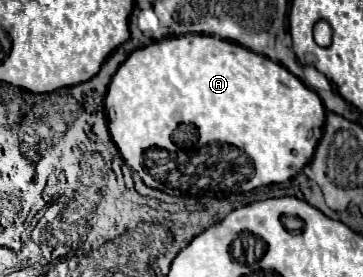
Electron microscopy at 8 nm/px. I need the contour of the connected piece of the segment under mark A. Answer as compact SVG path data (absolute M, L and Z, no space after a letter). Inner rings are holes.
M210 34L172 36L134 50L112 76L104 110L110 136L124 162L146 186L172 196L212 198L248 192L296 176L310 162L326 118L320 96L282 64Z

